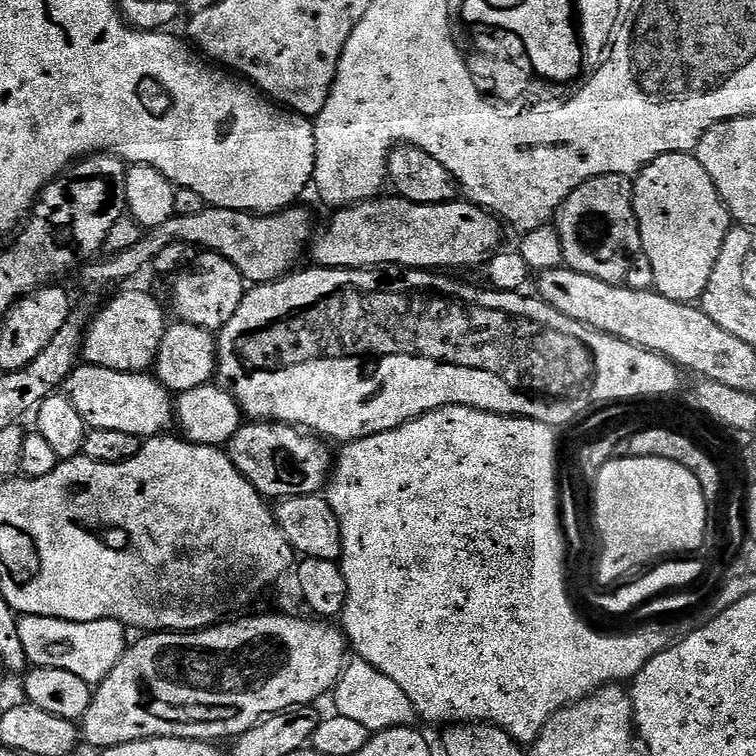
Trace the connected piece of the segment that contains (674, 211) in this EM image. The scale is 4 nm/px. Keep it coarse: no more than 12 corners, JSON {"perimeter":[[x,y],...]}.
{"perimeter":[[691,152],[635,177],[655,291],[696,304],[730,231]]}

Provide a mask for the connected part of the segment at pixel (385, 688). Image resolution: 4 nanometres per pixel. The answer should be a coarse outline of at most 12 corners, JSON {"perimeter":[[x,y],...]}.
{"perimeter":[[357,656],[333,688],[337,715],[370,734],[411,727],[413,703]]}

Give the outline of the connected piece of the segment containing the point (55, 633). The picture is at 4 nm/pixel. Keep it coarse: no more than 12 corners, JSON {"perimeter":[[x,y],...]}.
{"perimeter":[[20,616],[25,658],[98,686],[124,657],[118,620]]}

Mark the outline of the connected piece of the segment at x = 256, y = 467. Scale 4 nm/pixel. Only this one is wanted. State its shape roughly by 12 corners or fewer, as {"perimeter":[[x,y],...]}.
{"perimeter":[[275,421],[226,446],[268,500],[317,495],[332,453]]}

